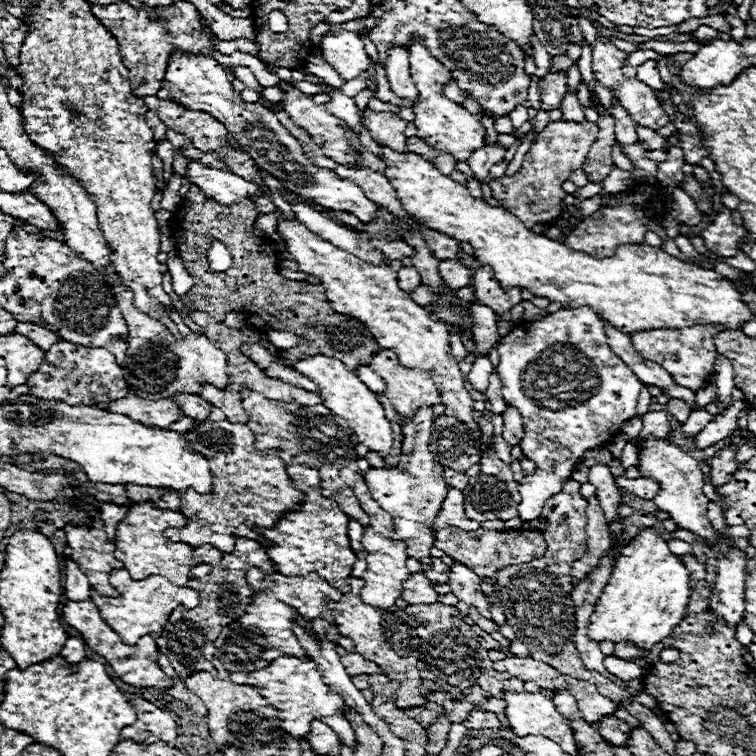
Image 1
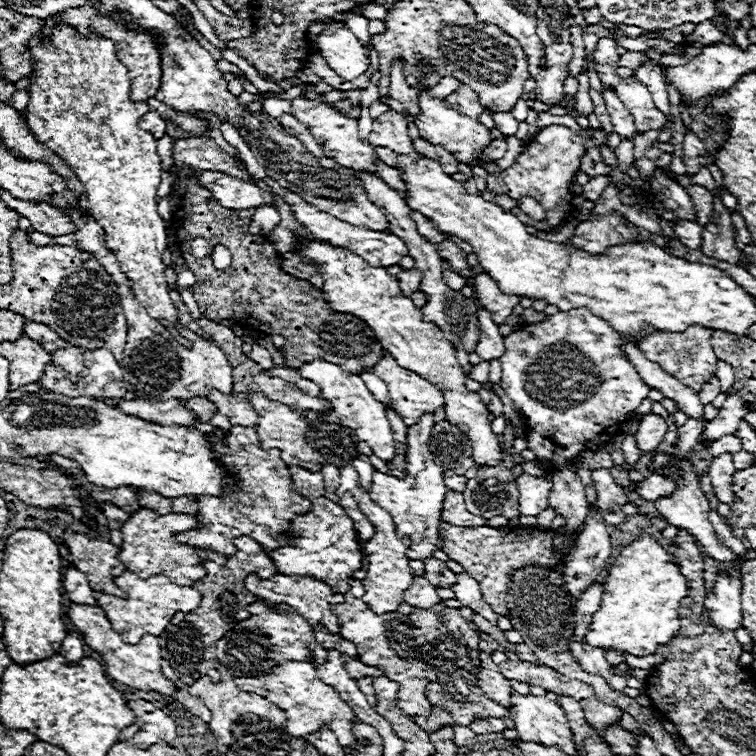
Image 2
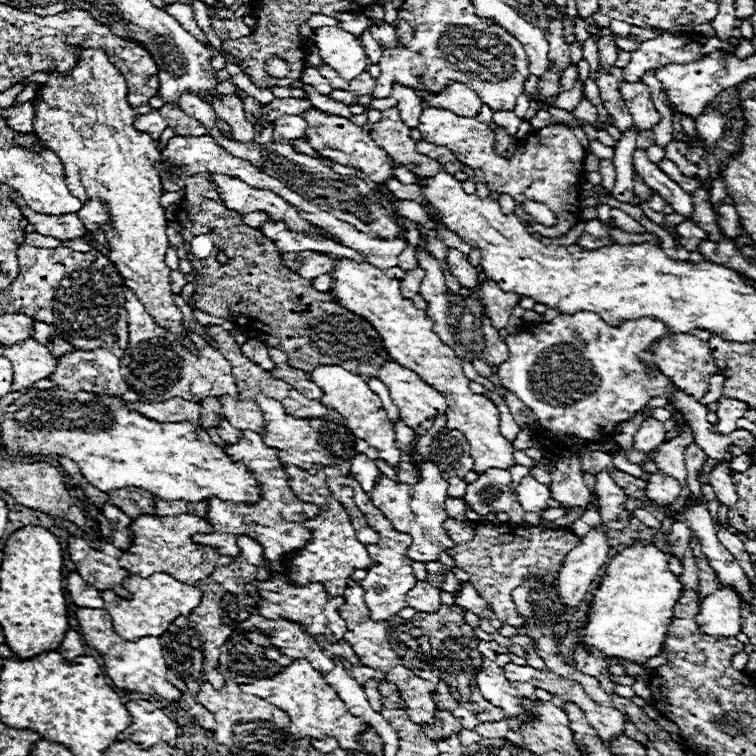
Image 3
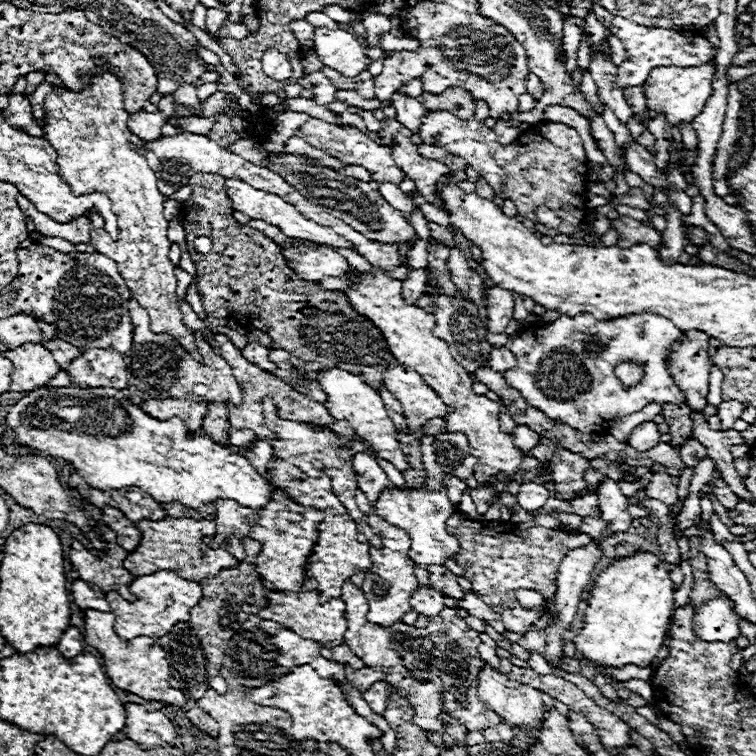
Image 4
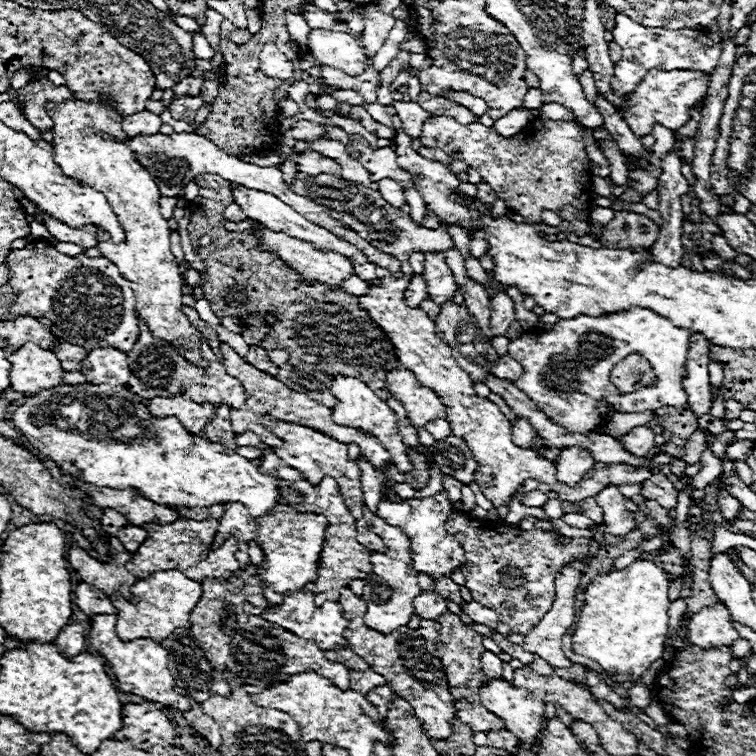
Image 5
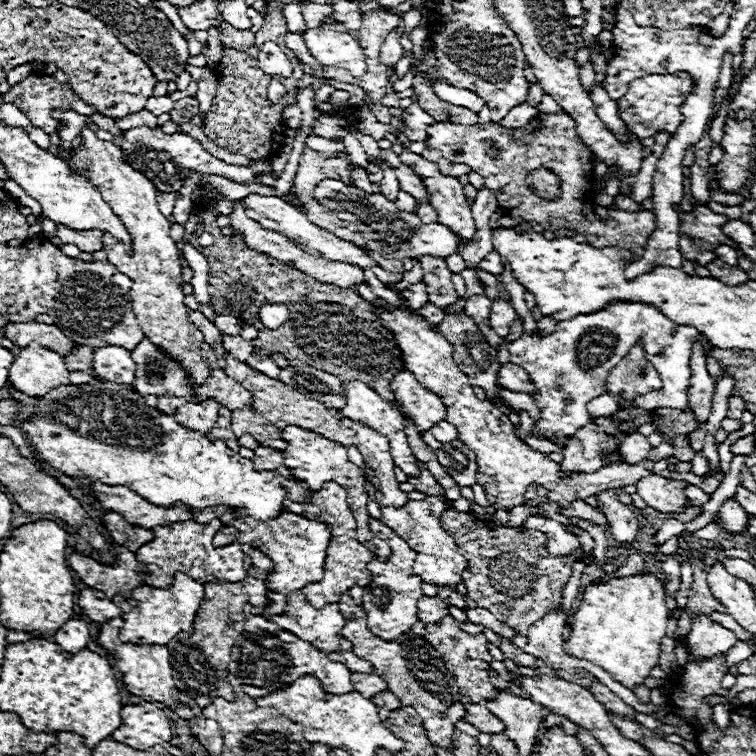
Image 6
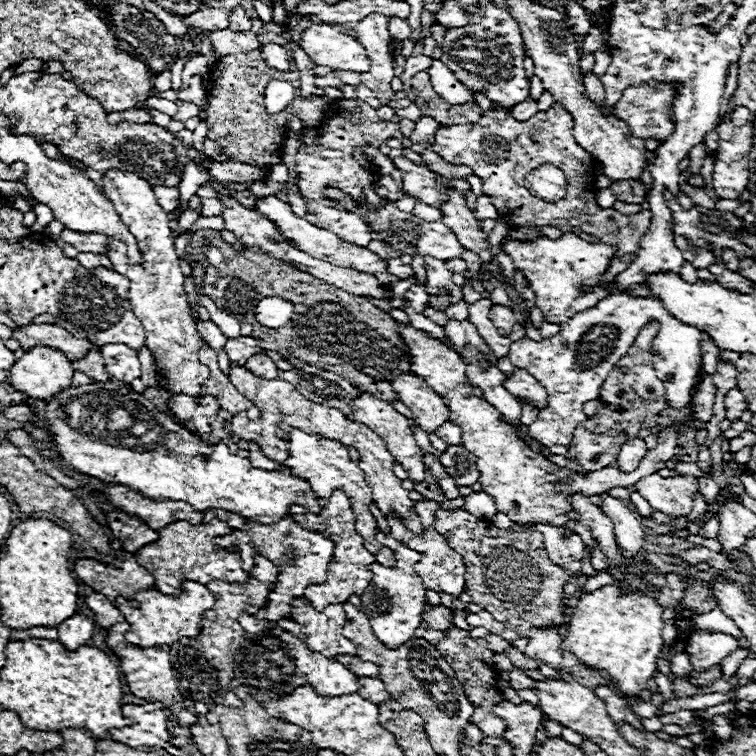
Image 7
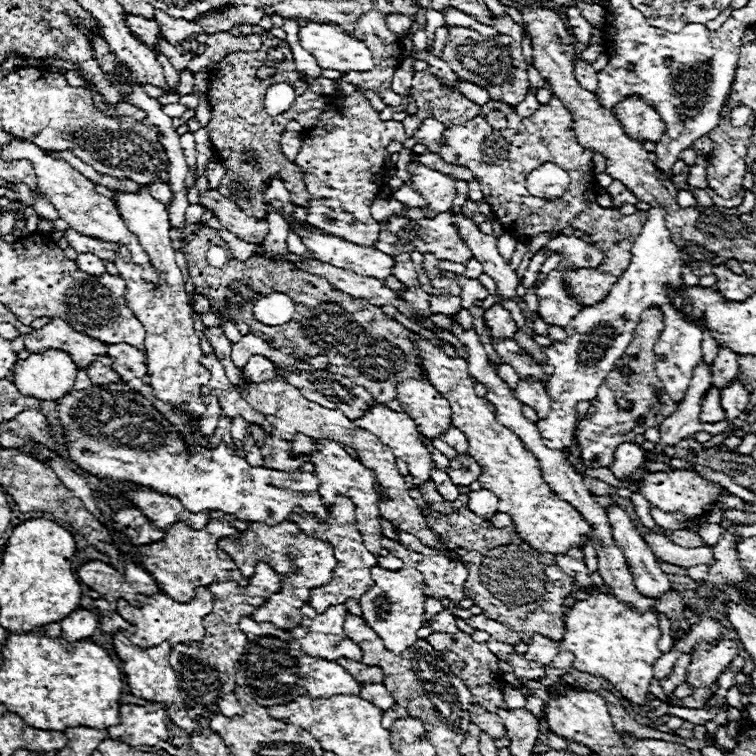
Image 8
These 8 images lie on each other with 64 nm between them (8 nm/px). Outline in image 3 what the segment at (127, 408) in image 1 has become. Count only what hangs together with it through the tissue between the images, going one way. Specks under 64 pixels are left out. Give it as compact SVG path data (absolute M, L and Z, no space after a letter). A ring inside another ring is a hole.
M171 398L166 402L128 402L128 408L140 412L142 416L148 416L150 420L160 422L200 422L200 404L182 398Z

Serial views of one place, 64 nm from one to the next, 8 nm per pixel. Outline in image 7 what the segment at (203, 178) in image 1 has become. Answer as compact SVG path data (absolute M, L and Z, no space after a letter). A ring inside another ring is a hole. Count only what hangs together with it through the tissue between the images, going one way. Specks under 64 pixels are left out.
M266 196L266 198L258 198L256 200L256 212L260 212L260 216L268 216L268 220L272 220L278 228L278 232L282 232L288 240L292 240L296 244L296 248L300 248L302 252L308 252L310 256L316 256L320 260L328 260L330 264L336 264L336 266L348 266L348 268L356 268L358 272L366 272L366 274L376 274L376 272L384 272L386 270L386 262L382 258L378 258L374 252L370 252L368 248L362 248L362 246L356 246L356 244L350 244L350 242L344 242L340 240L336 234L324 230L324 228L318 228L314 224L310 224L308 220L296 216L292 212L292 208L278 200L276 196Z

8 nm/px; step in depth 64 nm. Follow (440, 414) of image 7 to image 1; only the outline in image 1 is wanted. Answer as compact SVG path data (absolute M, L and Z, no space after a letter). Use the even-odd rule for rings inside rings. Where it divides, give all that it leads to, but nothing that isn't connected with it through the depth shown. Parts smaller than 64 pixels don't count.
M384 348L372 356L368 364L386 384L386 396L394 404L396 412L404 418L412 418L420 406L440 404L440 392L432 378L424 370L410 370L398 364L396 352Z

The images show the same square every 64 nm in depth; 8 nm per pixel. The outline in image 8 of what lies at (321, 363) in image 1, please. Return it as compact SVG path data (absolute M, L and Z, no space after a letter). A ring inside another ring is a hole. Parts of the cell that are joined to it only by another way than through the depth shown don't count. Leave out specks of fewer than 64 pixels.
M372 404L364 412L364 416L360 416L360 418L356 418L352 422L356 426L360 426L360 428L366 428L374 436L378 436L380 442L386 444L396 458L400 458L400 460L404 460L408 464L410 476L414 478L414 486L420 486L420 484L430 480L430 470L434 468L434 462L430 460L430 452L426 452L426 448L420 444L420 432L416 430L416 424L412 422L412 418L408 414L394 412L386 404Z

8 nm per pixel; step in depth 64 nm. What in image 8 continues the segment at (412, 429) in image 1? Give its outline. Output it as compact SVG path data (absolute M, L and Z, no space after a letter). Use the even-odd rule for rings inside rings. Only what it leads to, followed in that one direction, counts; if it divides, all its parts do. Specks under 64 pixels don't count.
M396 530L398 542L406 546L408 550L420 552L424 556L422 562L416 564L416 570L424 576L424 594L436 596L436 598L450 598L452 602L460 602L464 598L464 582L466 582L466 568L462 560L450 560L448 554L436 552L428 546L424 546L416 536Z

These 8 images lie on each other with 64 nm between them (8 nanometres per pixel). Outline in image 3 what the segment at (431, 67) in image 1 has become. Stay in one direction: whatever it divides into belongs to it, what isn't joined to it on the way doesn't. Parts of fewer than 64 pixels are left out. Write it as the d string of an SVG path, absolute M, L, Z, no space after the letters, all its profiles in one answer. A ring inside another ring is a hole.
M424 102L424 112L420 116L418 130L422 132L422 140L428 140L430 144L440 144L446 146L448 150L454 152L462 164L470 168L480 168L486 174L486 184L492 192L496 194L510 194L518 206L514 210L516 216L520 216L524 222L528 222L536 232L540 232L546 238L558 238L566 234L574 222L578 220L580 208L578 208L578 186L580 186L580 176L582 176L582 166L586 158L586 150L578 142L578 138L572 134L572 130L564 124L554 124L538 130L538 140L540 142L520 142L516 148L516 154L506 160L504 156L494 154L494 132L478 122L476 118L464 118L458 116L450 110L428 106ZM524 200L534 200L546 204L554 214L556 214L556 224L554 226L542 226L536 224L522 208L520 202Z

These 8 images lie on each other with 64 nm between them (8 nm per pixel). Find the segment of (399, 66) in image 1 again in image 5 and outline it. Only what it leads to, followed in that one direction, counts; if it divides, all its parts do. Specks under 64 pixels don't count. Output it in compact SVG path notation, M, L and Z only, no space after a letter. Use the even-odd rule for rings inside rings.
M394 100L392 106L396 108L396 114L402 122L402 128L408 132L408 136L418 138L422 134L422 124L424 120L430 118L430 114L418 104L418 102L402 102L402 100Z

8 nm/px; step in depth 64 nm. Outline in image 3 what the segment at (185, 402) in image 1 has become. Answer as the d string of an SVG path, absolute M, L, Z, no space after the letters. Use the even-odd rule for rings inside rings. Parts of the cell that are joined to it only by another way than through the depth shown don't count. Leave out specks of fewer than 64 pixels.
M200 400L200 426L202 428L216 428L216 422L222 418L220 402L218 400Z

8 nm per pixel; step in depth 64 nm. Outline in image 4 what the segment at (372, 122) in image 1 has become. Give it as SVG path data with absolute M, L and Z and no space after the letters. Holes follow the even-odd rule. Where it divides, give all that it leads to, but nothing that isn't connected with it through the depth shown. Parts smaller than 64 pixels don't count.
M388 106L384 110L384 116L386 118L382 120L382 128L380 128L378 138L382 140L382 144L386 148L390 148L398 168L402 168L416 182L418 192L430 204L436 204L442 208L438 196L436 196L436 182L442 176L452 176L452 172L448 170L446 164L442 164L438 160L428 160L416 152L416 146L410 140L412 132L396 120L394 106Z

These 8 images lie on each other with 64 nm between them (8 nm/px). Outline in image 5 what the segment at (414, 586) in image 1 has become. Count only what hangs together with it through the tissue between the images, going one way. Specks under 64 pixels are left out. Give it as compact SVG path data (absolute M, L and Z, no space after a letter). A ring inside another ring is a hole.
M422 592L420 596L416 596L416 600L412 600L412 604L416 608L416 614L426 620L436 620L436 616L448 610L446 600L436 592Z

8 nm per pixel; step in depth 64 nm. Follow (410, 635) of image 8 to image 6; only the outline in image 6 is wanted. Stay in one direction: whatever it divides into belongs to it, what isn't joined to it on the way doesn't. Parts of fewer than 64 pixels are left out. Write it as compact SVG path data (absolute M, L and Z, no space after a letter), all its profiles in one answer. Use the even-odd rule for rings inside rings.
M372 516L368 518L370 530L380 536L392 550L390 558L386 562L378 560L376 556L370 560L368 570L376 576L370 580L368 586L364 586L364 596L362 596L362 606L366 612L366 622L372 632L384 640L396 640L398 636L410 632L410 626L418 620L418 600L422 594L422 580L412 572L412 564L416 560L416 552L408 546L404 538L398 538L398 534L388 528L382 520L374 520Z

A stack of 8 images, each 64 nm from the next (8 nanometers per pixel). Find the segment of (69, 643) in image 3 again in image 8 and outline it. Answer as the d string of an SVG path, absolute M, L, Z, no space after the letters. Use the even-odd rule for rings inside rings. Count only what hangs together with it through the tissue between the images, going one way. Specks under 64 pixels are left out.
M78 608L66 620L62 620L60 626L62 626L62 638L64 640L80 642L84 638L88 640L94 634L94 630L98 626L98 618L92 612Z

